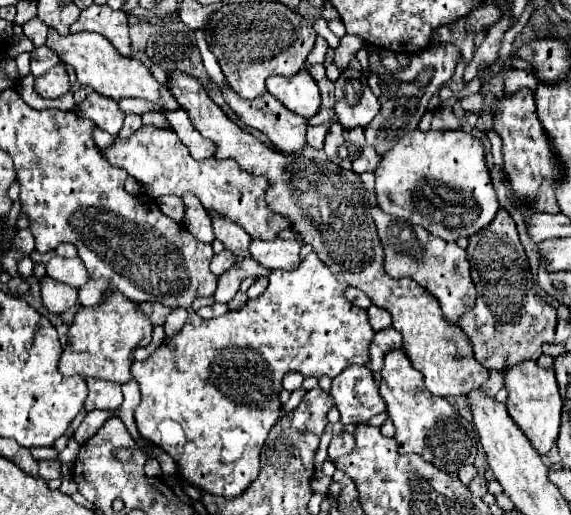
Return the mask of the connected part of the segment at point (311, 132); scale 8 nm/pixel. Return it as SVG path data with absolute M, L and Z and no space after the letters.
M336 116L332 118L332 120L328 120L328 122L324 122L324 124L318 124L318 126L310 126L308 128L308 146L312 146L312 148L316 148L316 150L320 150L322 146L324 146L324 138L326 138L326 134L328 134L328 130L330 130L330 124L332 122L336 122Z

